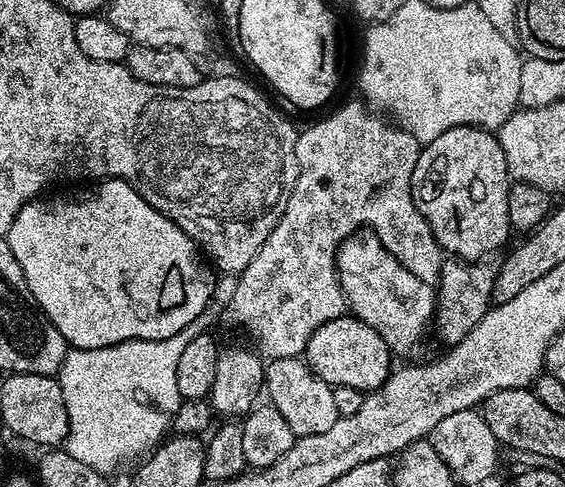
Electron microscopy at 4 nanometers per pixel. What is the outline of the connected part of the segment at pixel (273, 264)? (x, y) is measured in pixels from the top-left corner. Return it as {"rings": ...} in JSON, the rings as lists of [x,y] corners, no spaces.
{"rings":[[[365,103],[346,104],[343,108],[335,110],[331,116],[326,116],[323,120],[315,122],[311,128],[301,129],[298,132],[298,141],[296,142],[296,162],[298,163],[298,177],[296,178],[296,186],[292,190],[292,198],[288,198],[288,206],[284,210],[284,214],[280,218],[280,222],[276,222],[276,226],[272,230],[272,234],[268,238],[268,242],[264,242],[264,246],[260,246],[260,250],[256,254],[256,258],[252,258],[252,262],[248,262],[248,266],[237,277],[238,285],[234,288],[234,301],[230,304],[230,320],[234,324],[239,324],[248,335],[254,339],[253,347],[267,361],[279,360],[280,358],[292,358],[293,356],[301,357],[306,351],[308,342],[312,338],[312,334],[316,334],[316,330],[320,330],[320,326],[324,326],[324,322],[340,318],[348,308],[346,295],[342,292],[342,287],[338,281],[338,248],[342,245],[347,237],[355,235],[359,230],[369,230],[373,235],[379,236],[384,247],[394,255],[399,262],[405,266],[412,274],[416,274],[416,278],[420,278],[431,286],[437,285],[438,275],[442,272],[444,263],[444,253],[442,247],[436,242],[436,238],[430,229],[430,223],[420,214],[420,210],[416,210],[416,206],[412,202],[412,186],[410,179],[412,178],[412,170],[416,166],[416,158],[420,151],[420,144],[405,129],[398,126],[397,123],[391,122],[389,119],[383,118],[381,115],[375,114]]]}

